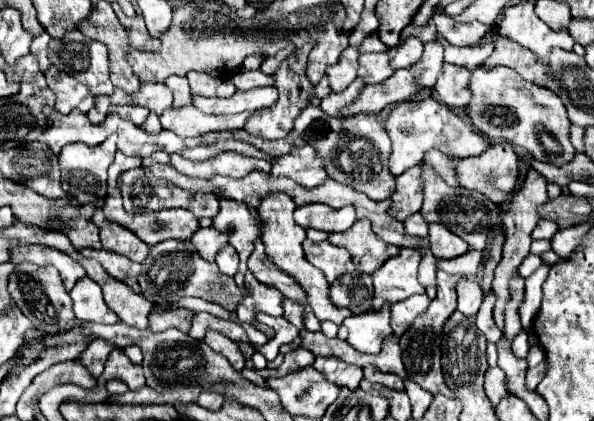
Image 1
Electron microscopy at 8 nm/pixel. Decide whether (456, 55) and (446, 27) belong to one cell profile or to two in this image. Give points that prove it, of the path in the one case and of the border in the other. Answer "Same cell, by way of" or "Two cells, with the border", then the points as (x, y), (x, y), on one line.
Two cells, with the border (438, 34), (441, 37), (444, 37), (449, 43), (452, 43), (456, 46), (481, 47), (481, 45), (488, 39), (492, 29)

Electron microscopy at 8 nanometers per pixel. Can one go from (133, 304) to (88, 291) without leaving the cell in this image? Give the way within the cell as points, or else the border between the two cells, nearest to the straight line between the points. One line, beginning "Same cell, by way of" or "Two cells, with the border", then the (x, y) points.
Two cells, with the border (87, 277), (95, 281), (95, 283), (102, 289), (105, 303), (109, 306), (109, 309), (112, 309), (117, 314), (117, 317), (119, 317), (120, 320)

